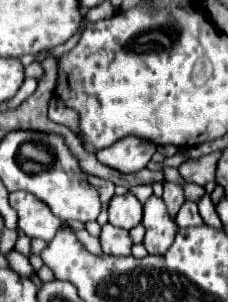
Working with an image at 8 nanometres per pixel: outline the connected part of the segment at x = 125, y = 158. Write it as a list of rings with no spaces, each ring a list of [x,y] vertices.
[[[128,137],[128,139],[120,139],[120,143],[114,143],[104,151],[98,151],[96,157],[100,163],[118,169],[120,173],[136,173],[150,163],[154,153],[156,153],[154,143],[146,139]]]

